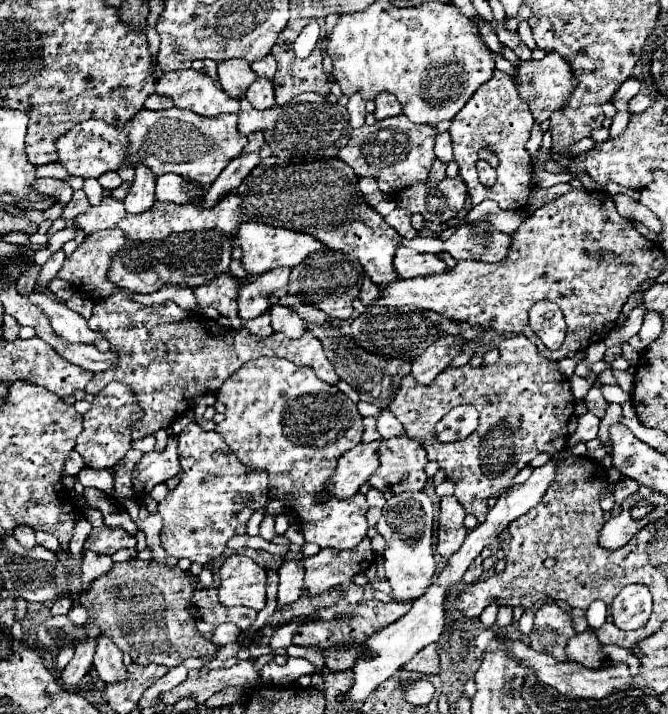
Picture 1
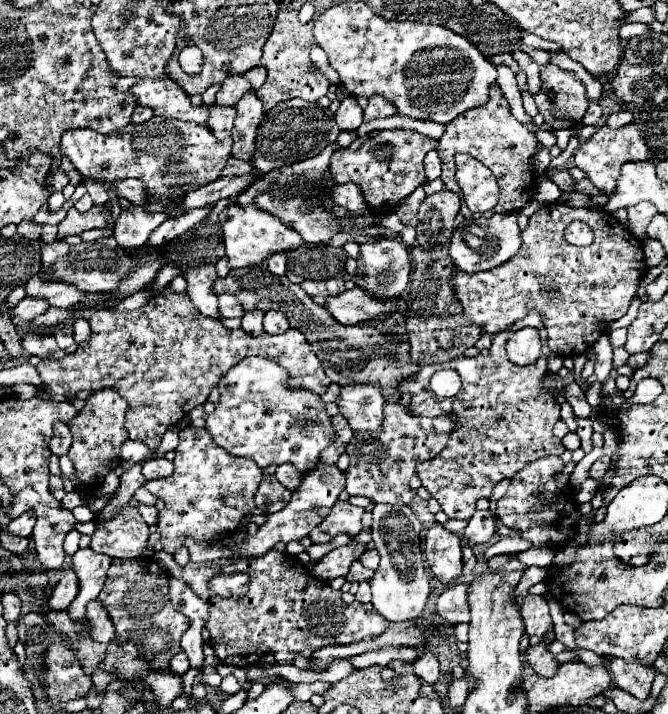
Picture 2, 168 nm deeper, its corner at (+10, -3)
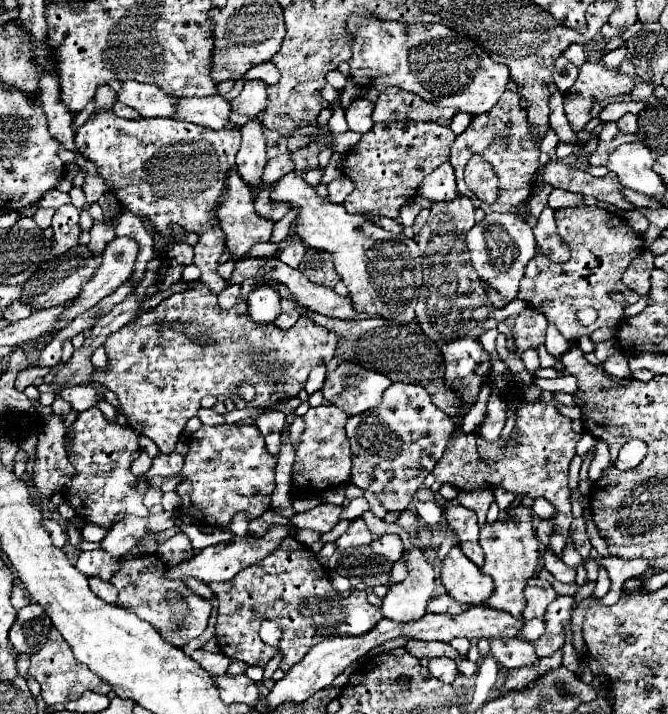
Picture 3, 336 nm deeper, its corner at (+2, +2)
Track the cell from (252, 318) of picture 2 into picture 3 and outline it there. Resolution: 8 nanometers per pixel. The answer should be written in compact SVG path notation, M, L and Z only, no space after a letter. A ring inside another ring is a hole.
M258 284L248 296L248 312L254 322L274 322L280 314L280 294L270 284Z

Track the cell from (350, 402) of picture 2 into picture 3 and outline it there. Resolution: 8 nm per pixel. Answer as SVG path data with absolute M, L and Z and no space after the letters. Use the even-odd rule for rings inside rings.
M344 360L326 374L322 396L328 404L342 408L348 416L366 412L382 400L382 392L392 384L386 374L368 370L356 362Z

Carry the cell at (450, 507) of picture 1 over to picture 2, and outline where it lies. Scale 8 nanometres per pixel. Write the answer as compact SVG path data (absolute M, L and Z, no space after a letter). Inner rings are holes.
M432 523L426 535L426 561L442 583L454 581L462 573L462 539L442 523Z

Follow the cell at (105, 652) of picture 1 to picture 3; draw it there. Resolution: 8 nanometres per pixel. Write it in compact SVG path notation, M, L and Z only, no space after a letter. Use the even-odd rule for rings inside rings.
M90 576L88 580L90 580L90 588L92 588L92 592L94 592L98 598L102 598L102 600L106 600L106 602L110 602L110 604L116 602L118 592L116 592L116 588L114 588L110 582L100 580L98 576Z

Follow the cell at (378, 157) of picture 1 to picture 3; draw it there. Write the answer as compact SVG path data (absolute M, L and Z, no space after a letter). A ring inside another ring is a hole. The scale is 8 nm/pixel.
M432 122L376 124L370 132L362 134L360 142L346 154L344 176L354 182L354 190L348 194L344 208L350 214L398 218L400 208L410 204L416 196L424 176L448 160L454 140L456 134L448 126Z

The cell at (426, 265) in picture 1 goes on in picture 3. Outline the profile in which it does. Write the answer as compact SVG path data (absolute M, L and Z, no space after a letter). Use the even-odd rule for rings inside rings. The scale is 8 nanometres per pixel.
M288 172L280 180L274 182L274 186L270 190L270 200L284 202L284 204L290 204L292 208L298 208L294 234L308 248L332 254L334 268L340 274L342 282L346 284L348 294L352 298L352 306L356 306L358 314L378 316L378 318L386 318L386 320L394 320L394 322L412 322L416 318L414 306L416 306L418 288L422 286L422 264L420 264L420 250L414 240L410 240L402 234L386 232L384 228L376 226L374 222L366 220L364 216L352 216L346 212L344 206L332 204L332 202L320 198L318 192L296 172Z

